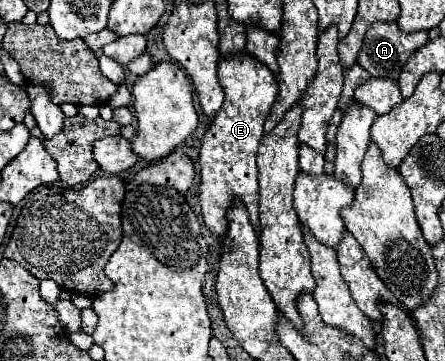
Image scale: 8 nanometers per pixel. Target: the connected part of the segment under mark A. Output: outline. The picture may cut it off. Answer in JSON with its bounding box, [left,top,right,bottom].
[358,23,426,81]

